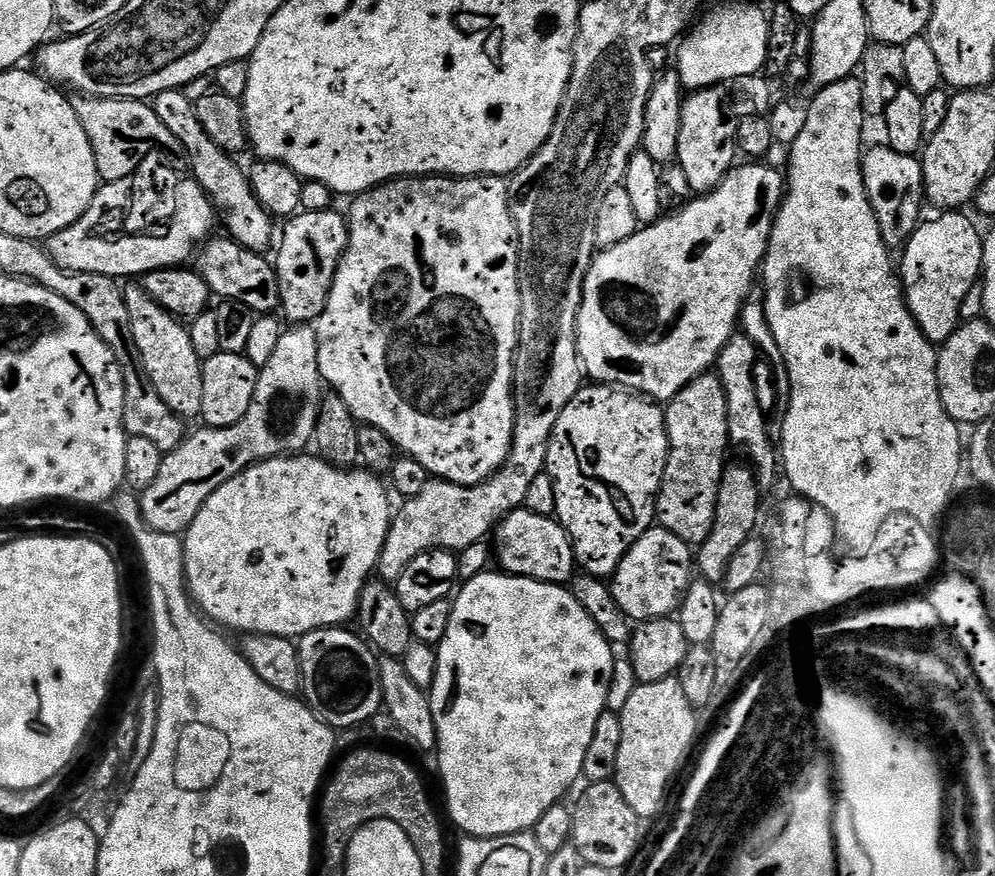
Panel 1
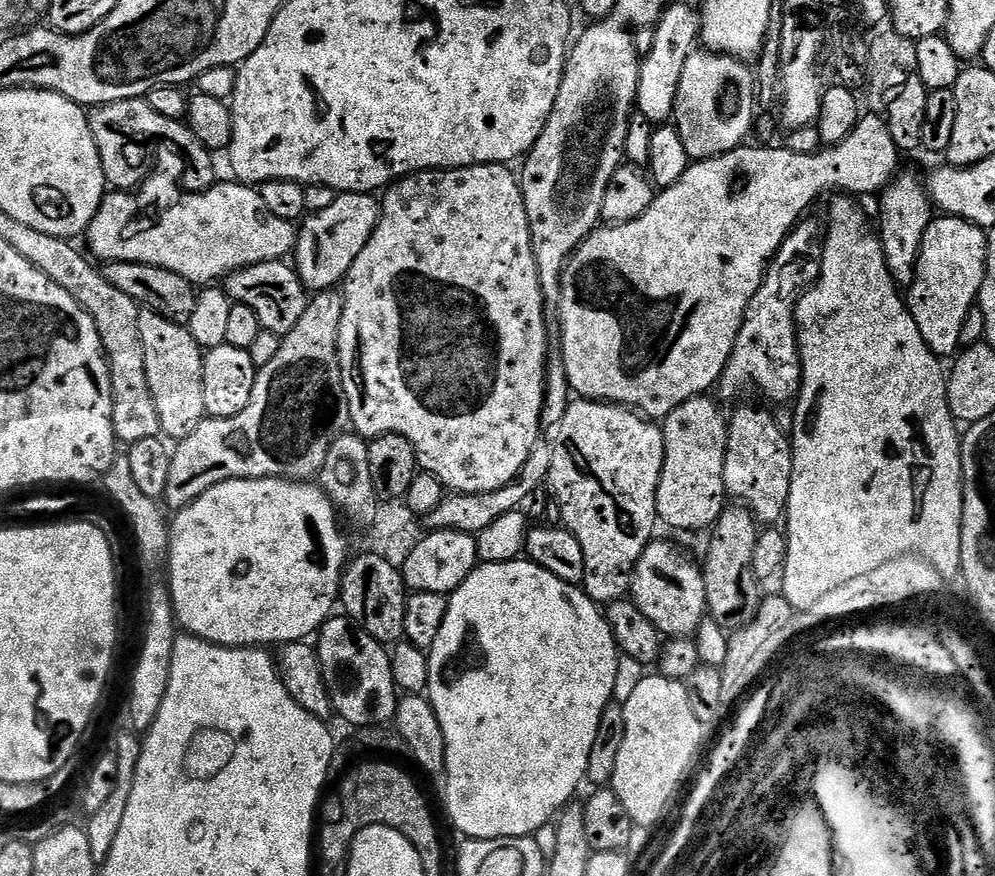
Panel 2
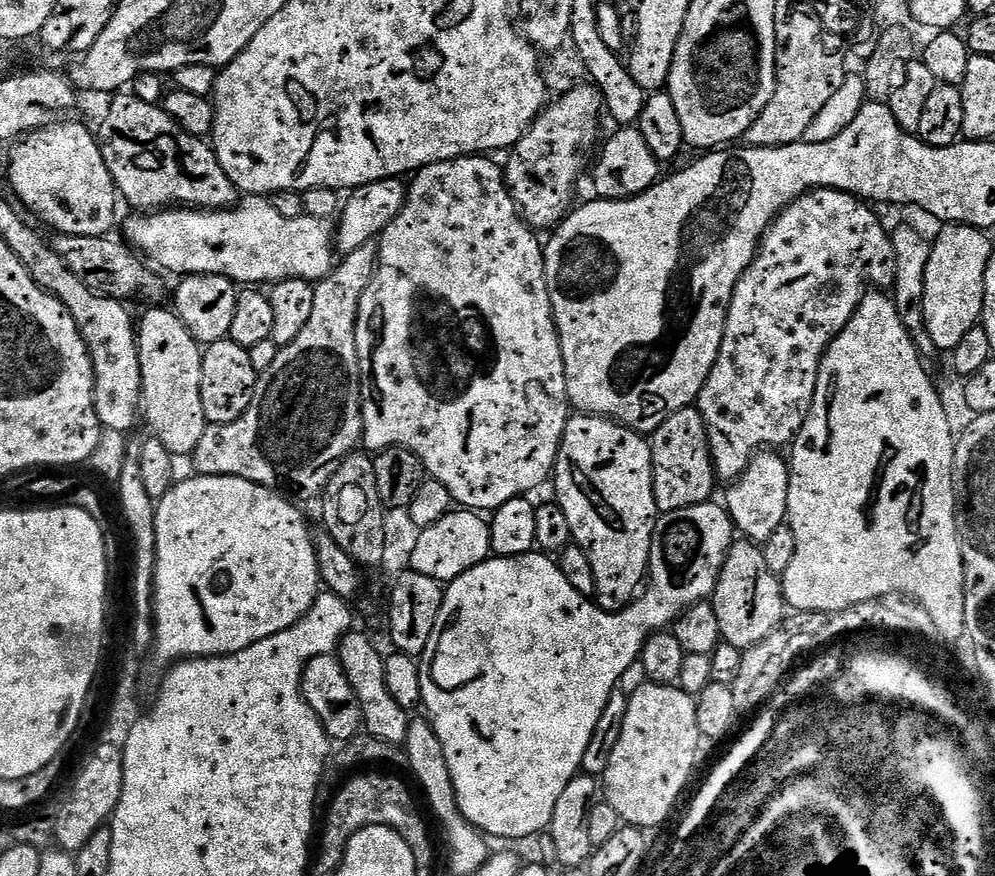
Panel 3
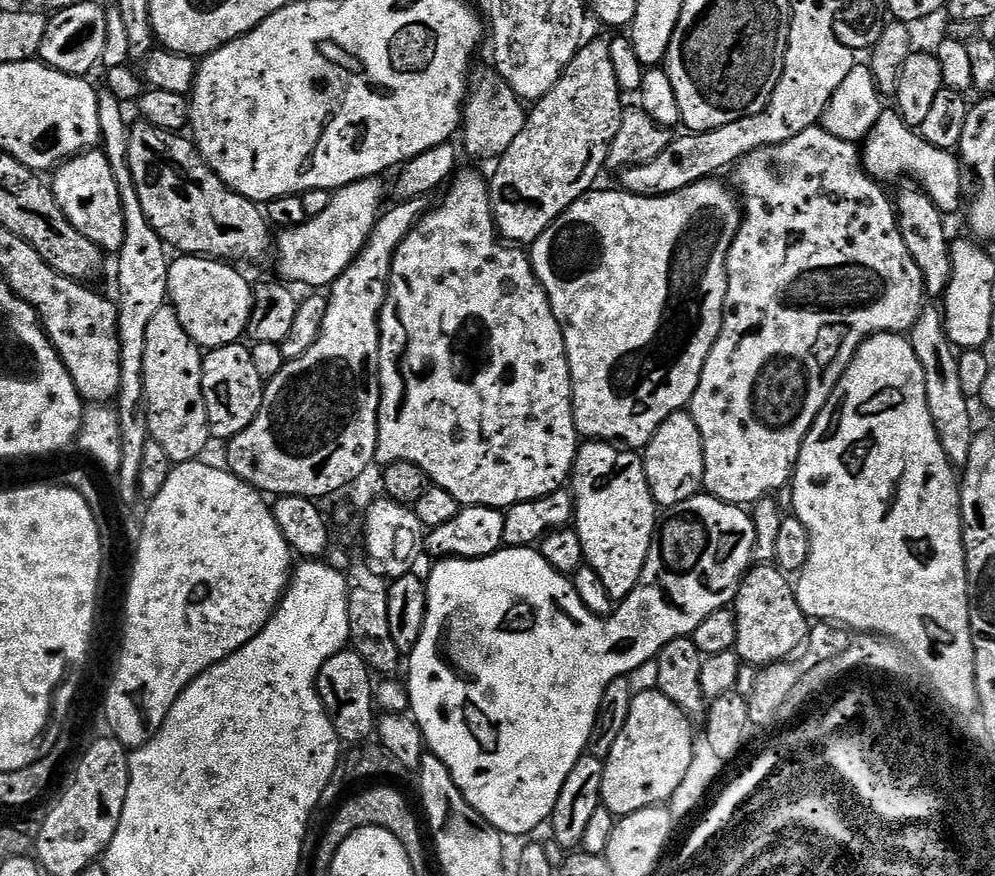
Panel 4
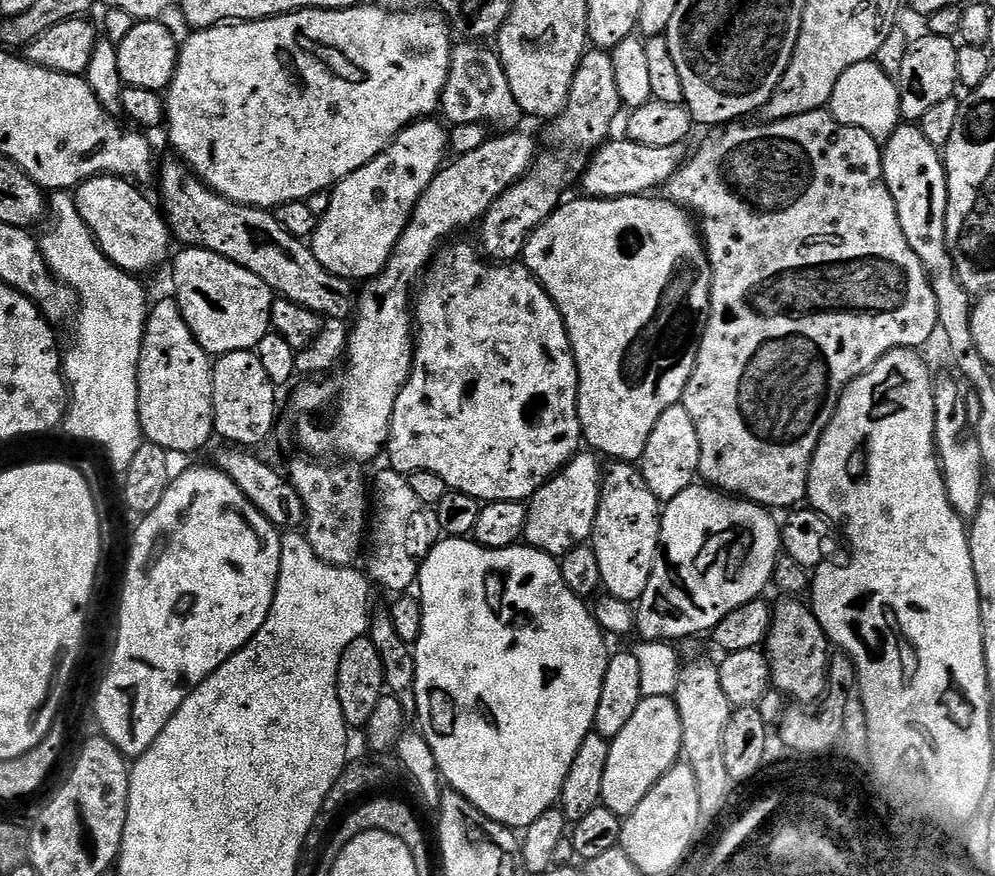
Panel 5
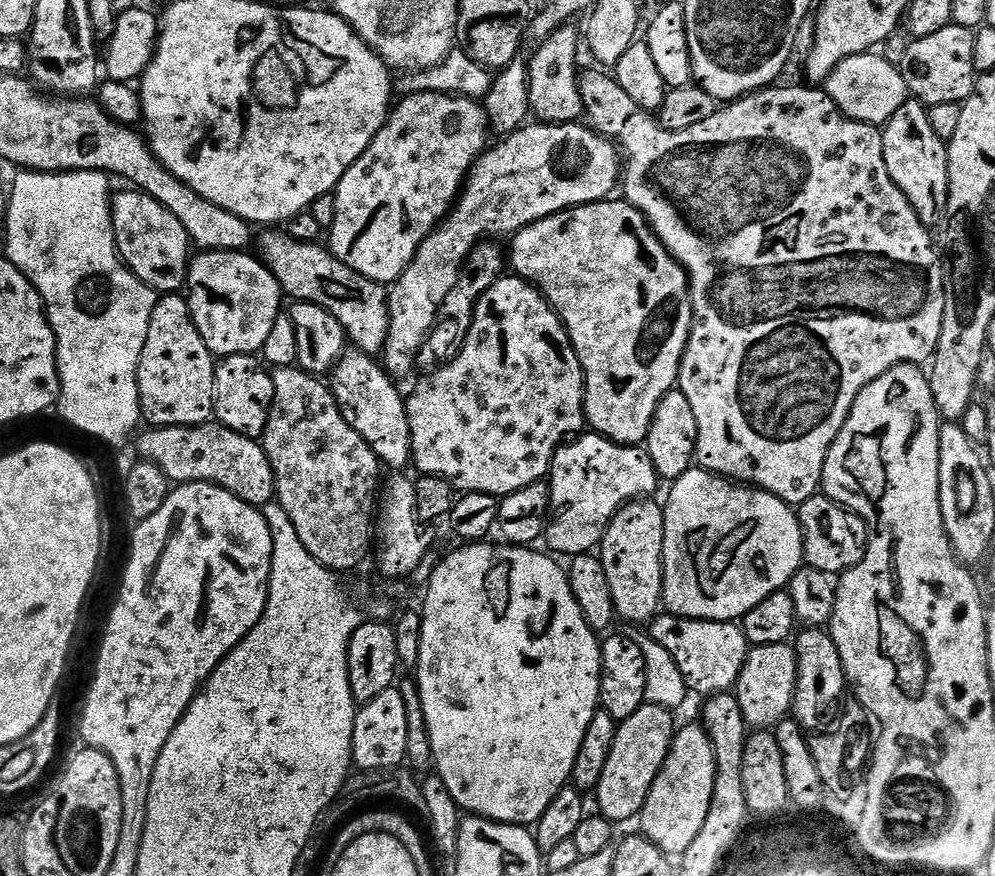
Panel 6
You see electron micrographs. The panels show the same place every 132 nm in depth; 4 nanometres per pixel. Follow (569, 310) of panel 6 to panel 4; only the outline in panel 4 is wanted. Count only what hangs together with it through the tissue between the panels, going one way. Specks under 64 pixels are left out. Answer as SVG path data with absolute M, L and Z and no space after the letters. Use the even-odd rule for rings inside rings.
M709 178L699 180L697 184L686 186L682 190L678 190L674 194L666 194L665 196L635 196L632 192L623 190L615 190L616 192L600 192L601 190L593 190L584 196L578 202L574 202L568 209L563 212L556 221L554 221L544 233L530 245L530 259L532 268L536 271L538 282L546 290L550 306L554 310L554 318L558 322L558 326L562 330L562 338L566 346L566 358L570 366L570 382L572 383L572 413L574 414L574 422L576 423L576 431L581 437L588 440L607 440L609 442L619 442L621 445L627 446L632 450L642 450L650 442L650 438L654 438L654 434L658 430L658 426L662 426L662 422L666 422L666 418L670 418L670 414L675 412L683 412L691 405L694 398L694 390L698 390L698 382L704 373L706 366L706 358L710 358L710 350L714 350L714 342L718 342L718 334L722 330L722 322L724 321L724 303L726 302L726 286L728 285L728 251L734 242L734 238L740 229L740 221L742 219L742 204L738 199L737 193L731 187L720 181L720 178Z

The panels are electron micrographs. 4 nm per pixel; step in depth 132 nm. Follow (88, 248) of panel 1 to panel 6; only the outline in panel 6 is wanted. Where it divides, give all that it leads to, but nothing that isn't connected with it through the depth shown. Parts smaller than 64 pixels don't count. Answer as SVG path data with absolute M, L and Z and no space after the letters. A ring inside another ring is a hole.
M422 92L403 97L399 103L389 111L388 120L378 130L378 134L370 142L370 146L364 151L362 158L358 158L358 162L354 162L354 166L350 166L350 170L346 170L346 174L336 184L334 189L336 213L330 229L330 235L332 235L330 251L346 266L350 266L350 270L354 270L358 274L362 274L366 278L385 286L390 286L395 280L400 279L402 273L412 265L412 259L418 250L418 246L422 246L422 242L432 233L433 228L448 215L452 205L456 203L462 191L466 174L471 172L472 165L475 164L478 157L486 151L490 144L490 139L488 140L490 128L486 123L485 111L475 99L446 93Z

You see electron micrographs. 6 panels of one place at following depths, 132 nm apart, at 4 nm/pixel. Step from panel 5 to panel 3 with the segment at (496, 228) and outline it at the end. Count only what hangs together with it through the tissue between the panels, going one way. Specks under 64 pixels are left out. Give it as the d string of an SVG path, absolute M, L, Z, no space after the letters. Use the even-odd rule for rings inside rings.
M580 82L575 88L569 90L568 93L561 95L559 98L553 99L551 103L545 107L541 112L540 117L526 130L526 134L517 142L515 148L511 149L510 155L512 156L506 163L504 168L504 180L508 184L508 192L512 195L512 200L515 202L517 208L520 210L521 216L524 217L525 224L531 226L533 229L541 230L540 228L551 229L565 215L566 209L573 203L572 191L576 188L576 179L580 176L580 171L584 168L584 155L591 150L600 130L600 114L605 111L604 100L600 94L599 89L591 82Z

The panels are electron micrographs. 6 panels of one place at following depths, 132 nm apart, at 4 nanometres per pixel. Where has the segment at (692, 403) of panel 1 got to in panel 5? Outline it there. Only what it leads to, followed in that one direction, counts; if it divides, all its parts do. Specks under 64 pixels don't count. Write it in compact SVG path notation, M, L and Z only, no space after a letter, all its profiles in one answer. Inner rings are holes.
M683 403L670 406L670 410L664 411L662 418L658 418L638 467L642 478L646 478L646 486L650 486L650 494L654 494L654 498L661 502L678 498L682 490L697 483L700 475L698 430L694 426L694 418L690 418L690 410L686 410Z

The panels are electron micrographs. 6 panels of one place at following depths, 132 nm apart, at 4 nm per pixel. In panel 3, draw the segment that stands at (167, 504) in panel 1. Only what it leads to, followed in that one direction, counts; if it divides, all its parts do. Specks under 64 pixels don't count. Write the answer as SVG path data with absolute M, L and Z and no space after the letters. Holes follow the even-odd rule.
M372 242L366 244L345 255L340 261L315 285L314 310L310 314L310 322L302 326L302 334L298 334L294 342L281 347L270 370L259 373L254 398L246 414L229 424L209 424L202 434L202 442L198 442L190 457L190 463L196 467L193 469L199 475L246 478L246 482L260 484L286 500L301 502L300 500L312 500L315 496L317 499L344 457L357 451L364 427L360 405L356 319L362 294L376 271L377 245Z

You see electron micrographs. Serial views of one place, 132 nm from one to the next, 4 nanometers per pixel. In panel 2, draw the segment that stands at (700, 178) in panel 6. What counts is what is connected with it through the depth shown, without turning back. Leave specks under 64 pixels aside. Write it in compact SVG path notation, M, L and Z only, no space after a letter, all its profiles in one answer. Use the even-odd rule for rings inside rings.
M801 219L782 242L768 265L762 286L758 286L758 294L754 294L746 310L738 338L734 342L734 350L720 376L718 393L721 401L736 400L751 388L776 404L791 405L799 397L804 367L800 365L796 305L805 287L803 284L819 277L825 234L821 221L819 224L816 220L808 219Z

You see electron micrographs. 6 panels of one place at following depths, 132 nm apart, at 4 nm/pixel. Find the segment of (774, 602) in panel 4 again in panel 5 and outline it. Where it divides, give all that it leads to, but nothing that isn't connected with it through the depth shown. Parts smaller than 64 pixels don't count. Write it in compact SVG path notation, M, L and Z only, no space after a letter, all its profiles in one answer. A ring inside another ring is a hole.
M784 598L780 605L775 605L762 652L768 659L771 687L789 701L797 700L797 705L812 706L810 704L816 704L826 696L830 641L818 618L814 618L811 607L802 601L800 598Z

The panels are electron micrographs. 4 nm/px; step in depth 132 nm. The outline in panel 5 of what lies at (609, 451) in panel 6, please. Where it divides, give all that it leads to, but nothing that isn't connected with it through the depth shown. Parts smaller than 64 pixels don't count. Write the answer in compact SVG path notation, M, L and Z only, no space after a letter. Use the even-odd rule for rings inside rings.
M581 451L527 501L528 513L522 537L527 547L537 548L548 556L559 558L591 541L600 501L602 467L600 468L599 462L601 463L591 451Z

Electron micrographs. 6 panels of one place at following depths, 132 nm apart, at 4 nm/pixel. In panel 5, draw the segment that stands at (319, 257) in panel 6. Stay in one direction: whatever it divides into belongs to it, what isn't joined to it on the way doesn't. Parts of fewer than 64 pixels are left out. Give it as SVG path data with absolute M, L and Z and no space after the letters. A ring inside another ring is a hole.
M171 159L158 168L159 203L171 235L175 239L177 236L181 245L205 248L230 258L230 262L238 262L250 274L258 274L277 297L306 306L306 310L321 318L347 321L355 313L358 292L353 281L330 274L305 241L282 230L271 211L227 200L209 188L183 160Z

